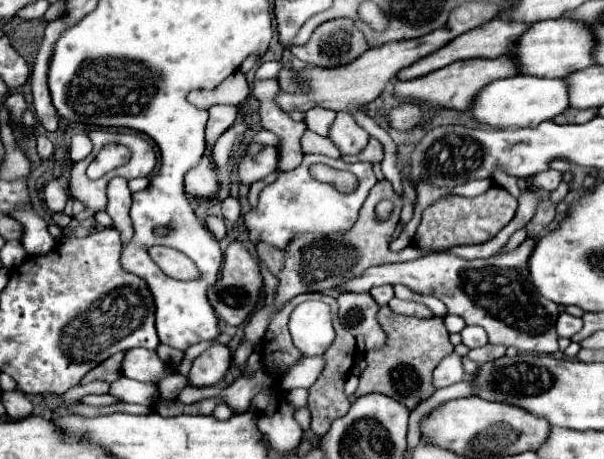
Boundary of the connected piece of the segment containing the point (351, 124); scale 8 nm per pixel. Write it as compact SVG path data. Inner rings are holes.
M337 116L329 128L329 138L341 150L341 154L351 156L359 154L369 142L369 134L351 116Z

